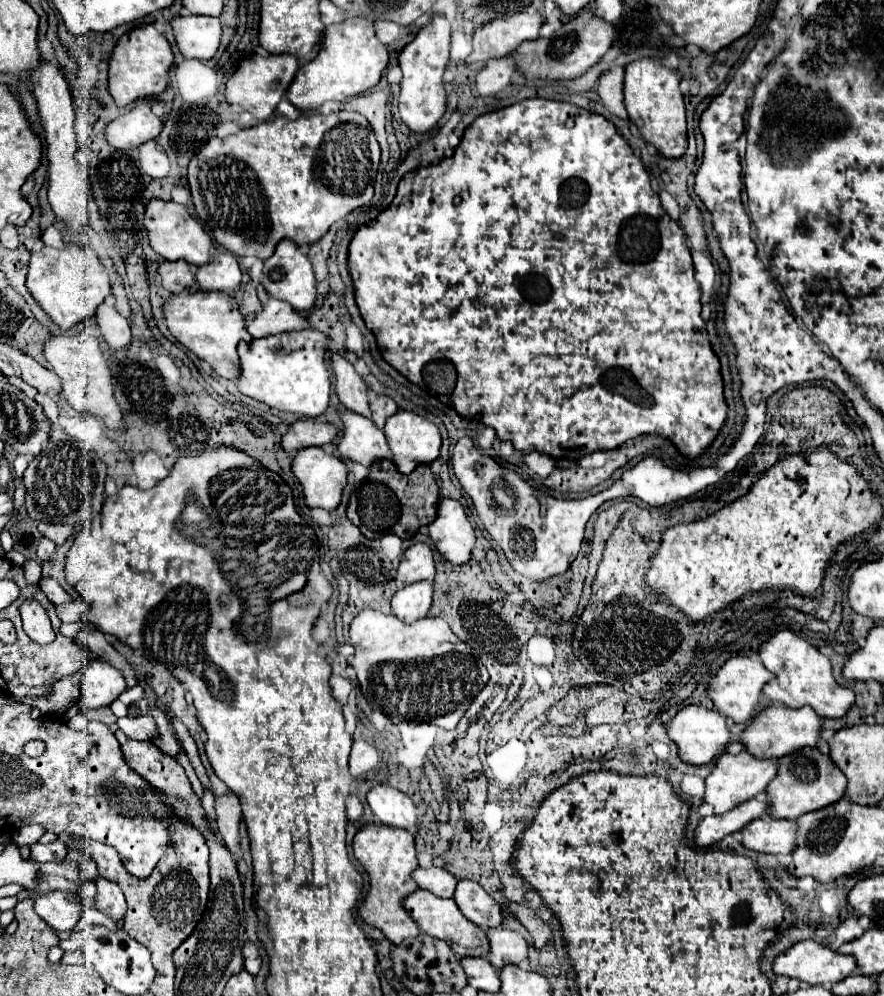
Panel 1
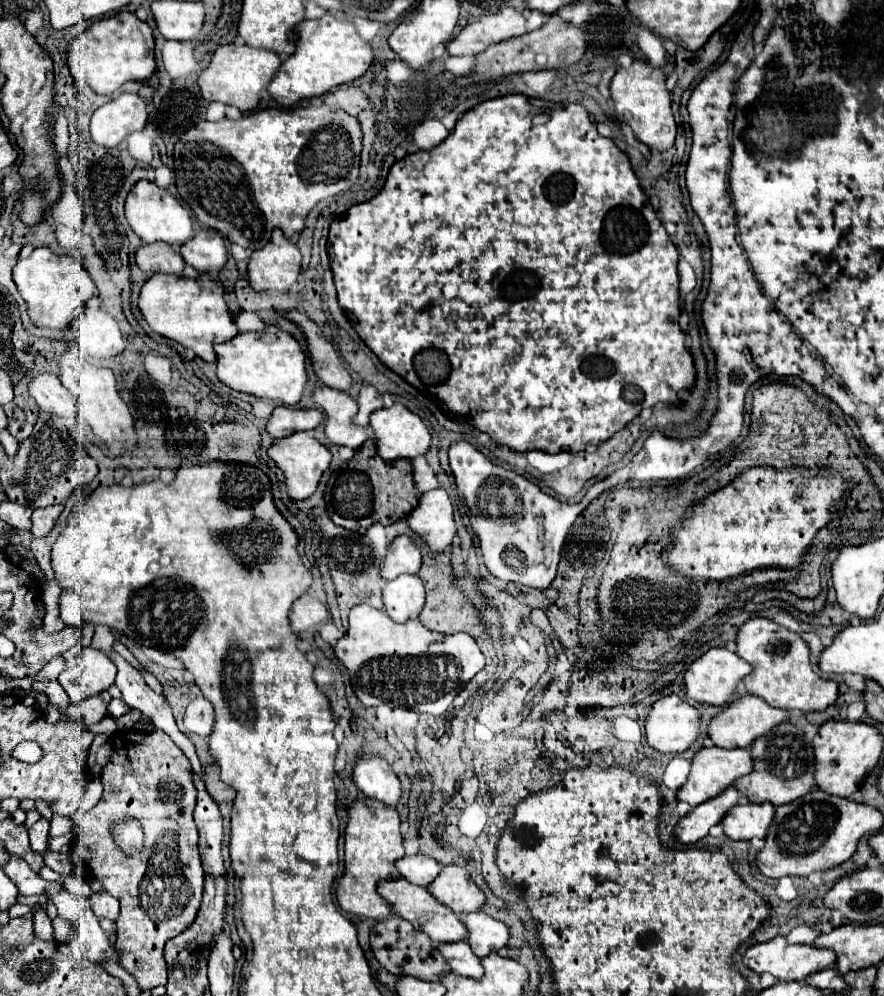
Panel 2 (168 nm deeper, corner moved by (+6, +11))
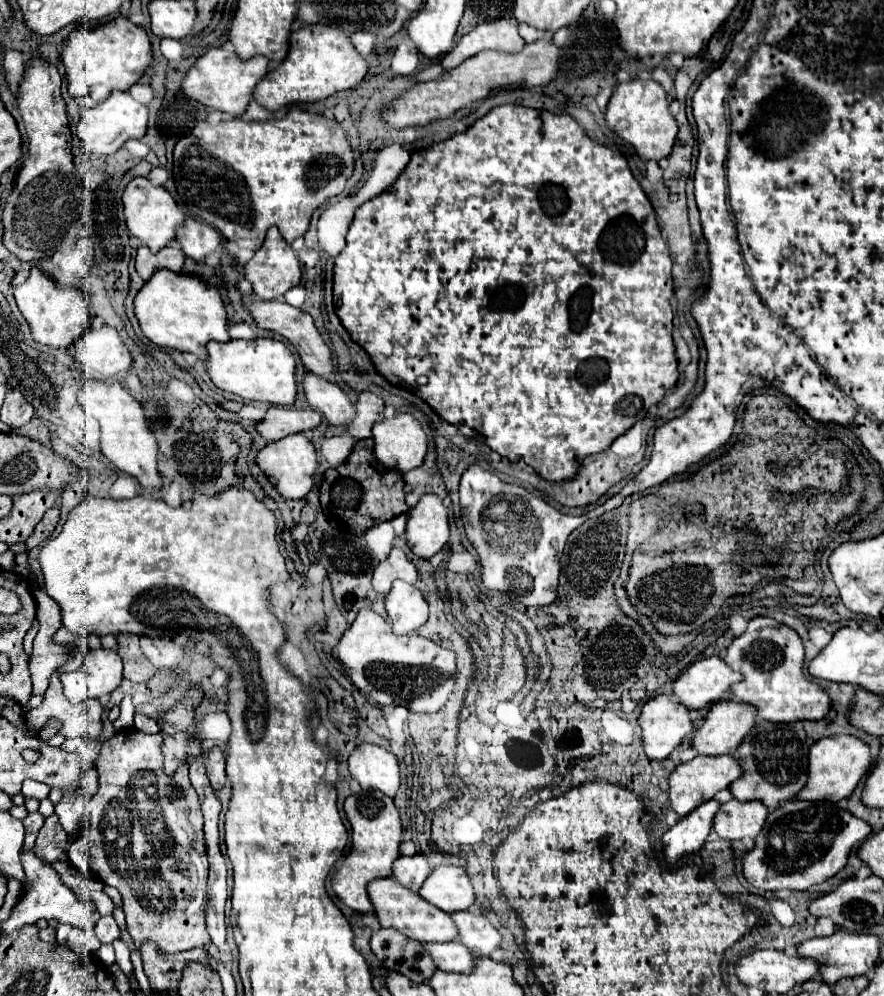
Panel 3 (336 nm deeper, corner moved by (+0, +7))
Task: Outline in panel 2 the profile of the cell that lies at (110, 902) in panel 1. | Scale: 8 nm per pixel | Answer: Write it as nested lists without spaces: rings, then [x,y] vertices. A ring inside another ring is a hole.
[[[100,892],[100,894],[92,894],[90,898],[92,910],[98,918],[106,918],[106,920],[116,920],[120,914],[120,904],[116,898],[112,898],[108,892]]]

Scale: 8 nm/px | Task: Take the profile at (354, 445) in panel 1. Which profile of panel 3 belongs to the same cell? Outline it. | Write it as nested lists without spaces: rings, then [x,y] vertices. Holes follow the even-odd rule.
[[[308,374],[302,384],[308,404],[316,412],[320,412],[332,426],[346,428],[354,420],[356,406],[338,384],[326,378],[316,378],[314,374]]]

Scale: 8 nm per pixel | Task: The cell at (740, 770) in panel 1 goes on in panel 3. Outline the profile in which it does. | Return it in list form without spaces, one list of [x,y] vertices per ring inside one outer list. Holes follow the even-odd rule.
[[[696,756],[694,760],[680,764],[670,776],[670,790],[668,790],[670,808],[674,812],[678,812],[680,816],[686,816],[700,804],[712,800],[716,792],[728,788],[742,774],[744,774],[744,770],[734,756]]]

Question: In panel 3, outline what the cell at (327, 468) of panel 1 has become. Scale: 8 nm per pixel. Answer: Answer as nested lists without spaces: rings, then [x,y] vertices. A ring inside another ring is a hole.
[[[302,432],[300,434],[292,434],[288,438],[282,438],[278,442],[270,442],[266,448],[262,448],[258,452],[256,462],[268,474],[268,478],[276,484],[276,490],[284,498],[302,500],[314,488],[314,474],[316,474],[316,468],[318,468],[316,448]]]

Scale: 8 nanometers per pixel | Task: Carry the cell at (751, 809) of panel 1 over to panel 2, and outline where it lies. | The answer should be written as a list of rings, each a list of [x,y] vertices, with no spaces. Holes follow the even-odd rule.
[[[734,786],[726,788],[722,794],[718,794],[716,798],[710,798],[704,804],[698,804],[696,808],[692,808],[674,828],[674,836],[680,844],[694,844],[700,838],[704,838],[708,834],[708,830],[718,824],[724,814],[736,806],[738,800],[738,790],[734,790]]]

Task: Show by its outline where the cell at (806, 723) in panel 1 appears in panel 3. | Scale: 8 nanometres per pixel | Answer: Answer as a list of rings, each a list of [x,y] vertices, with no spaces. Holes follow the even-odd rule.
[[[722,700],[708,710],[692,746],[700,754],[734,754],[756,726],[756,716],[758,710],[752,704]]]

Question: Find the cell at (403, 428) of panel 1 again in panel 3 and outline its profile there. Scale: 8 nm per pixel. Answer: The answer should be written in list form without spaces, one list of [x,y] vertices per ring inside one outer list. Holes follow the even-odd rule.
[[[396,414],[394,418],[384,418],[382,422],[376,422],[372,434],[374,434],[374,454],[384,466],[406,474],[424,462],[424,456],[428,452],[428,438],[420,422],[412,414]]]

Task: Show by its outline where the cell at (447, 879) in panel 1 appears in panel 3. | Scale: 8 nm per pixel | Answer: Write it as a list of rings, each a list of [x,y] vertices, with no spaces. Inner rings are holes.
[[[414,854],[414,856],[400,856],[394,862],[392,870],[394,870],[392,876],[402,886],[406,886],[406,888],[416,892],[416,890],[422,888],[424,880],[430,876],[432,866],[430,866],[430,862],[428,862],[428,858],[424,854]]]

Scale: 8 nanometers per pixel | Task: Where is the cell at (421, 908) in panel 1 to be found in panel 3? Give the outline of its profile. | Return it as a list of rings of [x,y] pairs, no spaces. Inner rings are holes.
[[[392,878],[374,880],[372,884],[368,884],[368,894],[370,894],[370,900],[374,904],[374,910],[376,910],[382,926],[392,926],[392,928],[400,930],[402,934],[408,934],[408,938],[416,938],[418,942],[424,942],[424,944],[452,942],[458,938],[458,930],[456,930],[456,924],[452,922],[450,914],[432,906],[420,894],[404,888],[400,882],[392,880]],[[422,938],[426,938],[426,940],[422,940]]]

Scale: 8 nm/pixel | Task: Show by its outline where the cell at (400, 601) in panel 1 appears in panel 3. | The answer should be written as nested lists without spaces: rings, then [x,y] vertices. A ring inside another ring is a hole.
[[[396,580],[386,596],[386,612],[396,634],[412,634],[428,620],[428,602],[418,586]]]

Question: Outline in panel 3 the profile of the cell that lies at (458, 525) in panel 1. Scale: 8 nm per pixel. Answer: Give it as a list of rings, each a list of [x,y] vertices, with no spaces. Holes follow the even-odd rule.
[[[424,494],[408,512],[406,540],[410,550],[420,558],[430,558],[440,552],[450,538],[448,508],[438,494]]]

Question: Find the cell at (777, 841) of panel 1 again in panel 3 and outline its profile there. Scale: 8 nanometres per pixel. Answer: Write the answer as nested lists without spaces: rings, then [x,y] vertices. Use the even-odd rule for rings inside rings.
[[[730,800],[726,804],[720,806],[716,818],[714,818],[714,830],[720,834],[720,838],[724,840],[742,840],[742,838],[752,838],[756,840],[758,834],[762,832],[764,824],[768,818],[768,808],[762,802],[738,802],[738,800]]]

